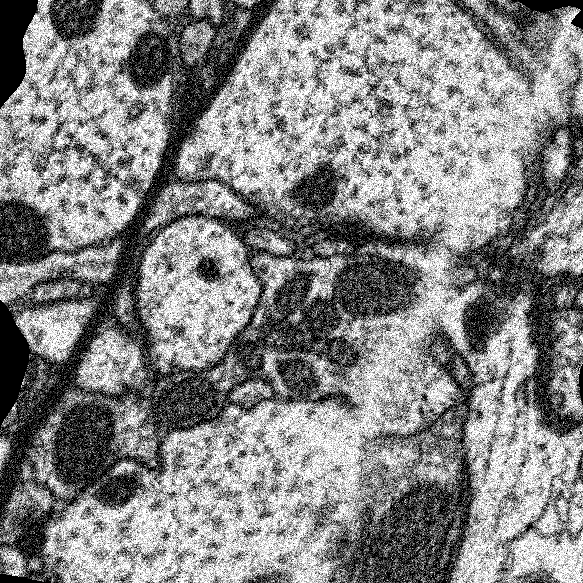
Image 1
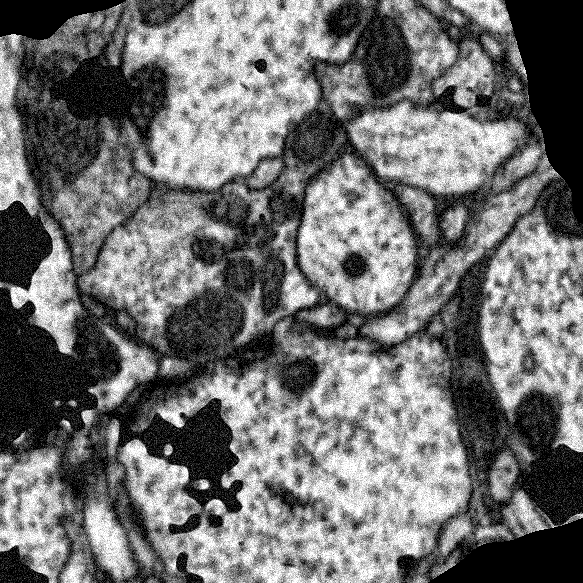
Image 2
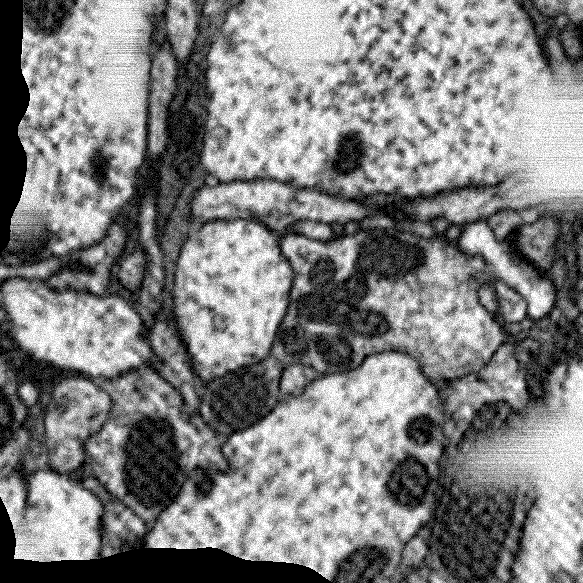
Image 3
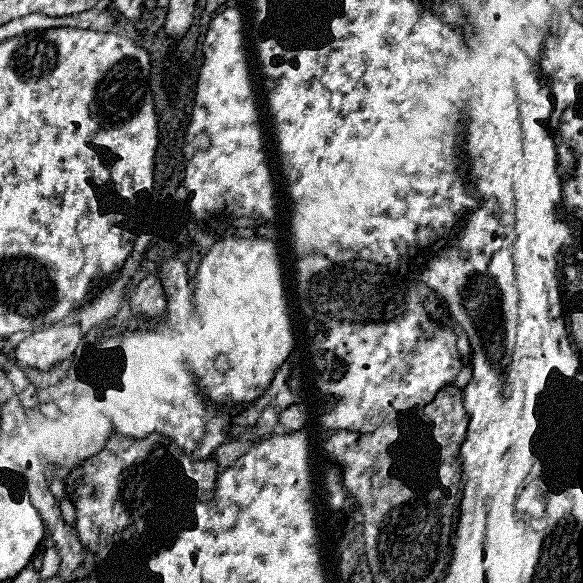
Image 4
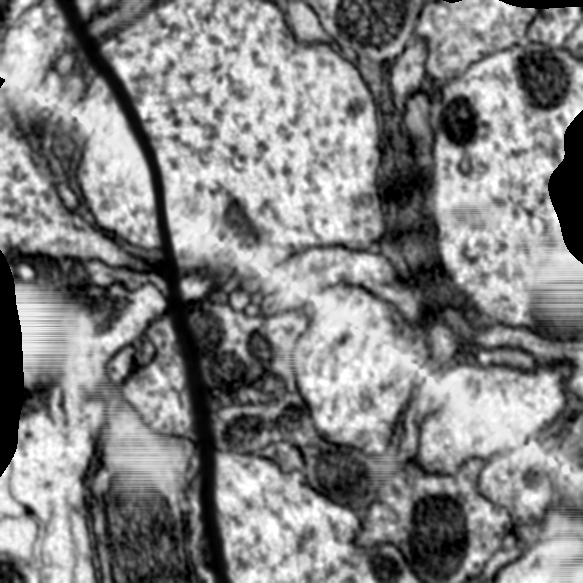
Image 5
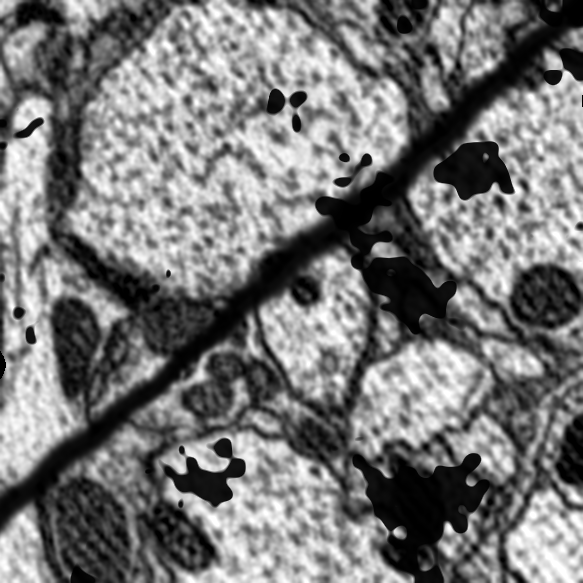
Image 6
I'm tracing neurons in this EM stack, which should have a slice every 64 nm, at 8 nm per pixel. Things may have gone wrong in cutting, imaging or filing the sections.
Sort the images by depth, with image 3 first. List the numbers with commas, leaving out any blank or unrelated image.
3, 5, 1, 2, 6, 4

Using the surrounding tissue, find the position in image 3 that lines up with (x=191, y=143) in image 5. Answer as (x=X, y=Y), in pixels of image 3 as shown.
(x=393, y=79)

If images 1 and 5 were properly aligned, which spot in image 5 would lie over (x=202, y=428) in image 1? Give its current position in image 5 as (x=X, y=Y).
(x=322, y=498)

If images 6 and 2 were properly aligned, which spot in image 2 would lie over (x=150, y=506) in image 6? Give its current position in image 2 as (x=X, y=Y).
(x=132, y=126)

